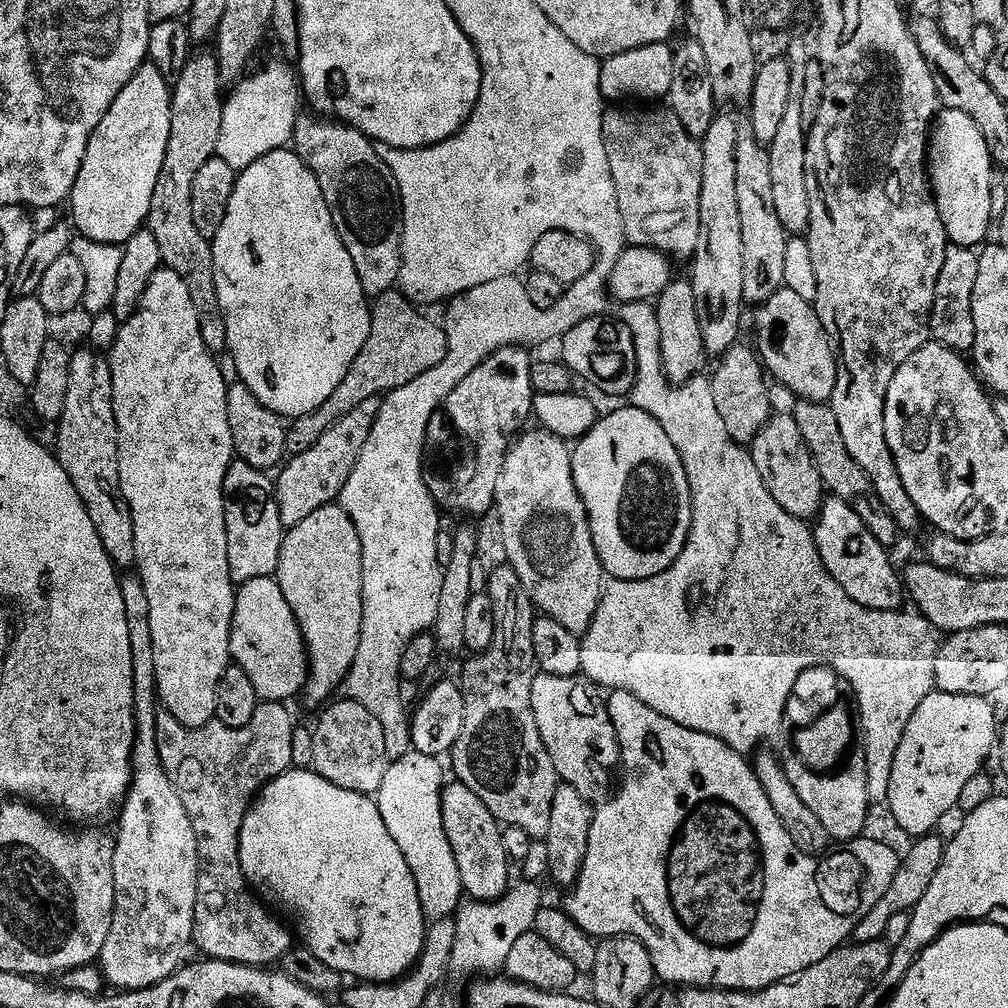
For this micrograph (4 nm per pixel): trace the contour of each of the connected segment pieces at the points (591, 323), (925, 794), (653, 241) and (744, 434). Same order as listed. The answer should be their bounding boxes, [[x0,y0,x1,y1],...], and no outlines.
[[562,316,636,397],[886,690,998,838],[602,106,701,261],[710,342,774,445]]

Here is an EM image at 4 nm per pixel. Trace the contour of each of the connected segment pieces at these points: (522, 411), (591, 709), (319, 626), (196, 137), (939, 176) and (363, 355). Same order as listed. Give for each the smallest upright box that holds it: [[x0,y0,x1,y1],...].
[[424,346,534,516],[532,674,622,802],[274,503,364,705],[147,51,228,354],[926,108,994,249],[287,290,448,456]]

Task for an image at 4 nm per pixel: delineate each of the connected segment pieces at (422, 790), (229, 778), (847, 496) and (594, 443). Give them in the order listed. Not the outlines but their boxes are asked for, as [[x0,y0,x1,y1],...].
[[378,750,466,921],[156,702,297,968],[792,400,902,549],[572,406,692,580]]

